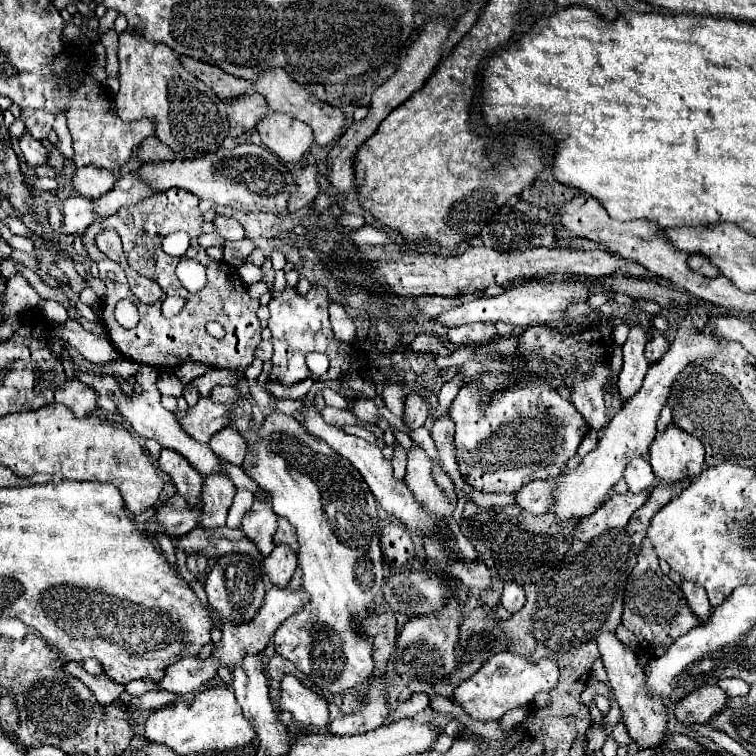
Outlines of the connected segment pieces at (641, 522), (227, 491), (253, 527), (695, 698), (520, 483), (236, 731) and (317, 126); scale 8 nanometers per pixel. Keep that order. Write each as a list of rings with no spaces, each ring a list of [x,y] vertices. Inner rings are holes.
[[[685,479],[669,485],[661,481],[659,489],[655,487],[651,499],[647,499],[647,503],[635,511],[621,535],[619,531],[607,531],[591,541],[575,539],[567,555],[551,571],[547,571],[539,581],[525,585],[525,607],[511,619],[503,621],[509,651],[515,651],[531,661],[539,661],[543,657],[555,659],[561,671],[555,689],[551,689],[551,703],[543,709],[529,711],[529,717],[525,719],[527,731],[533,739],[541,741],[539,731],[543,731],[543,735],[547,731],[549,735],[555,735],[557,751],[569,751],[575,737],[585,735],[587,727],[591,725],[591,717],[589,707],[581,703],[581,691],[587,685],[593,661],[599,657],[597,635],[599,631],[607,627],[615,629],[621,623],[623,587],[637,563],[637,553],[647,535],[651,517],[671,499],[679,497],[691,481],[693,479]]]
[[[213,473],[203,479],[201,497],[203,497],[205,507],[203,507],[201,527],[213,529],[213,527],[225,525],[225,517],[233,503],[235,491],[237,491],[237,487],[225,473]]]
[[[259,489],[259,495],[255,495],[251,509],[243,515],[241,527],[245,535],[259,547],[259,551],[263,551],[263,557],[267,557],[275,547],[273,543],[275,523],[277,515],[271,505],[271,495],[265,489]]]
[[[705,685],[705,687],[695,689],[691,695],[687,695],[687,699],[683,699],[683,703],[677,703],[675,717],[683,725],[709,723],[709,719],[717,711],[721,711],[727,701],[729,701],[729,697],[721,687]]]
[[[523,379],[505,389],[493,391],[493,397],[487,395],[477,383],[463,385],[459,395],[451,403],[451,417],[455,421],[455,449],[457,463],[463,479],[485,493],[517,493],[527,483],[535,479],[553,479],[561,475],[561,467],[577,453],[579,443],[585,437],[585,419],[579,411],[561,397],[547,381],[543,379]]]
[[[219,685],[209,687],[189,699],[177,699],[167,707],[151,711],[145,721],[145,737],[151,743],[165,743],[177,755],[187,755],[245,747],[255,741],[257,733],[253,723],[243,717],[241,707],[235,701],[235,693],[229,687]]]
[[[283,69],[271,71],[271,75],[263,75],[263,79],[259,79],[259,83],[255,83],[255,91],[267,99],[267,103],[273,111],[291,115],[293,119],[299,119],[299,121],[307,123],[315,133],[315,143],[321,145],[321,147],[333,145],[345,133],[345,127],[343,127],[345,125],[345,115],[343,115],[343,111],[337,109],[337,107],[331,107],[327,103],[321,105],[313,95],[309,95],[305,91],[305,87],[299,87],[299,83],[295,83]]]

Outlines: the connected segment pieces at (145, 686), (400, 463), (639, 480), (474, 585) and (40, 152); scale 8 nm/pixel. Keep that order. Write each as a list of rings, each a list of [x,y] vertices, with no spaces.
[[[145,679],[145,681],[131,681],[131,683],[125,685],[125,693],[129,693],[129,695],[143,695],[145,691],[153,691],[153,689],[157,689],[157,687],[149,679]]]
[[[395,449],[395,455],[393,455],[393,459],[391,459],[391,463],[393,463],[393,471],[395,471],[395,477],[397,479],[403,479],[403,475],[405,475],[405,453],[407,453],[407,449]]]
[[[635,457],[631,463],[627,463],[625,481],[627,481],[631,493],[645,491],[647,487],[651,487],[653,479],[655,479],[653,469],[651,469],[651,465],[647,463],[645,457]]]
[[[459,561],[447,567],[447,571],[459,577],[459,581],[463,581],[463,585],[467,585],[471,591],[485,591],[491,587],[491,575],[483,561],[471,561],[471,563]]]
[[[25,129],[25,133],[21,135],[21,141],[19,141],[19,147],[23,151],[23,157],[25,161],[33,167],[33,165],[43,165],[47,161],[47,151],[43,147],[41,141],[37,141],[35,137],[31,137],[31,133]]]

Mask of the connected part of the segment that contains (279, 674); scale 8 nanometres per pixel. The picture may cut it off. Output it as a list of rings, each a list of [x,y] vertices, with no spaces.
[[[275,655],[269,659],[269,677],[271,677],[271,697],[279,699],[279,683],[283,679],[283,675],[295,675],[297,679],[301,679],[301,683],[307,685],[307,679],[303,679],[303,675],[299,675],[299,671],[295,671],[293,663]]]

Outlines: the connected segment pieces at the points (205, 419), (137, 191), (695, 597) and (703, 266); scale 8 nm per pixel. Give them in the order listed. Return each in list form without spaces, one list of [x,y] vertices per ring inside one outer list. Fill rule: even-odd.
[[[201,397],[199,403],[195,407],[189,407],[187,413],[175,411],[175,415],[181,427],[201,443],[209,443],[211,435],[215,435],[231,423],[229,407],[211,401],[211,397]]]
[[[131,171],[127,175],[123,175],[117,183],[117,187],[113,187],[113,191],[109,191],[107,195],[103,195],[103,199],[95,201],[97,207],[97,219],[105,219],[107,215],[113,215],[121,205],[131,205],[131,203],[139,203],[145,197],[153,195],[153,187],[137,177],[137,171]]]
[[[683,581],[681,589],[683,589],[683,593],[685,593],[687,601],[689,601],[691,611],[697,617],[701,617],[703,621],[707,621],[709,615],[711,615],[711,605],[709,605],[709,599],[707,599],[707,591],[703,591],[703,587],[693,583],[693,581]]]
[[[701,253],[689,257],[689,267],[695,269],[695,271],[699,271],[701,275],[707,275],[707,277],[717,277],[717,275],[721,275],[719,267],[715,267],[715,265],[711,263],[711,259],[705,257],[705,255],[701,255]]]

